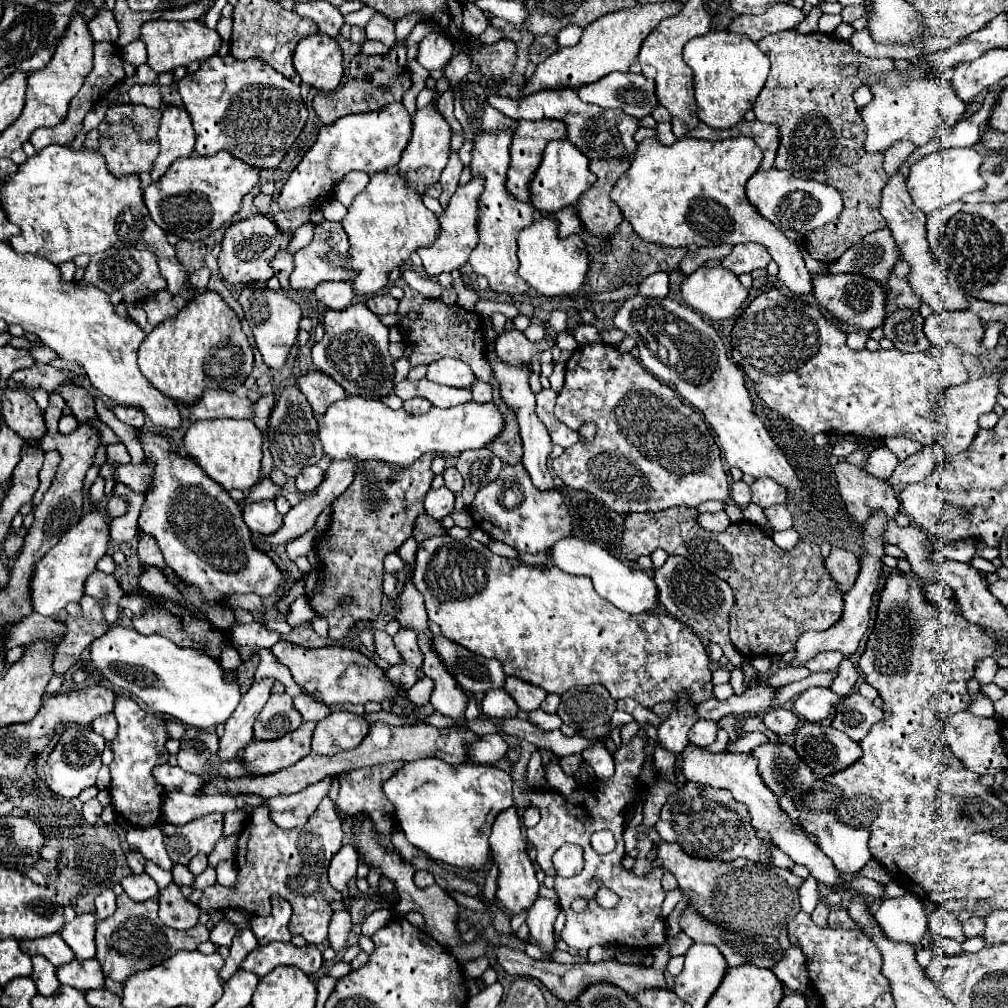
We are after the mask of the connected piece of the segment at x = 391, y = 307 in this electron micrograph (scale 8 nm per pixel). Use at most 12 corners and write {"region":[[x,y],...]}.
{"region":[[389,293],[367,299],[375,315],[397,311],[397,299]]}

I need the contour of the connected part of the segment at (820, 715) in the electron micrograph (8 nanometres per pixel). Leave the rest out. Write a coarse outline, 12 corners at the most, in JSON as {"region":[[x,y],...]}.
{"region":[[809,687],[795,699],[807,721],[823,721],[839,695],[829,687]]}

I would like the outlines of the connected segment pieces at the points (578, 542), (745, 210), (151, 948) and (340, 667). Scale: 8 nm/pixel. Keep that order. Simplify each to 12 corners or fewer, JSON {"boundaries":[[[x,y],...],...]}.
{"boundaries":[[[581,537],[559,539],[549,561],[589,575],[627,613],[653,611],[653,579]],[[645,139],[611,199],[645,241],[759,243],[795,295],[795,241],[745,195],[759,145]],[[117,897],[97,923],[97,961],[123,983],[209,939],[169,929],[157,899]],[[271,647],[325,705],[407,697],[355,649]]]}

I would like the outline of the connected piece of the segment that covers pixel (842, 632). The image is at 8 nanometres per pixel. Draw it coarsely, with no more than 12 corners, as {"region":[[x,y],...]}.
{"region":[[885,515],[863,529],[865,559],[843,617],[797,639],[789,667],[823,651],[851,657],[869,625],[879,585]]}

